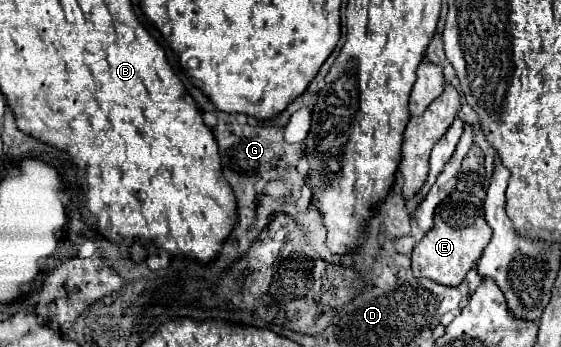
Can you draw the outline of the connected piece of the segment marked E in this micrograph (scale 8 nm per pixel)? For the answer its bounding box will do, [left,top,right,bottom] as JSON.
[412,192,492,286]

